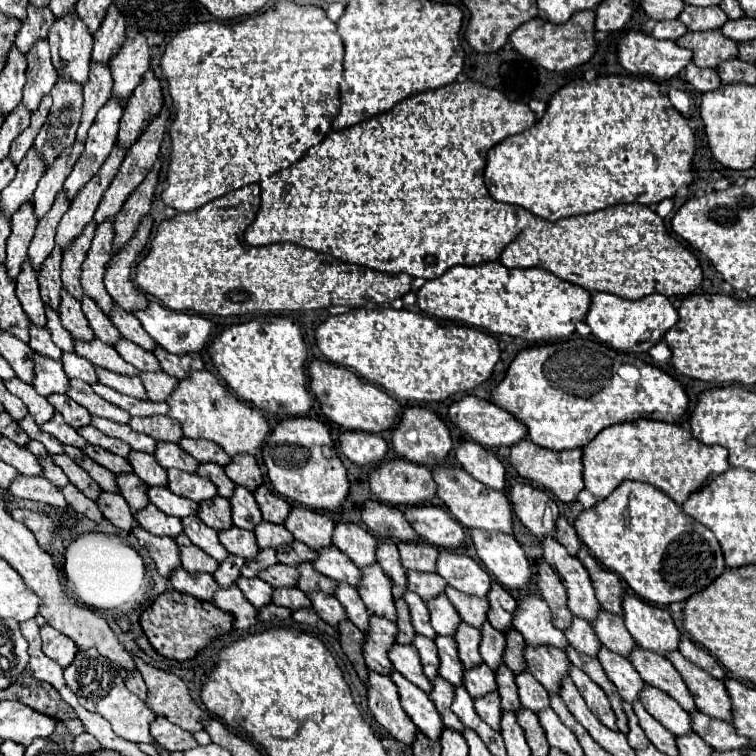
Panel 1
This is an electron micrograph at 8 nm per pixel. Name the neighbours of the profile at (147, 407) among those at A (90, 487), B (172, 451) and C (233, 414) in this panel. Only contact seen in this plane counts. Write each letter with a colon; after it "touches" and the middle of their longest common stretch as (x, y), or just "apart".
A: apart
B: apart
C: touches (168, 407)

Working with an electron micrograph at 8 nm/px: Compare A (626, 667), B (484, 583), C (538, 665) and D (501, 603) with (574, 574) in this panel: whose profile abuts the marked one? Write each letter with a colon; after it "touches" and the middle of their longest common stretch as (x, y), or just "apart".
A: apart
B: apart
C: apart
D: apart

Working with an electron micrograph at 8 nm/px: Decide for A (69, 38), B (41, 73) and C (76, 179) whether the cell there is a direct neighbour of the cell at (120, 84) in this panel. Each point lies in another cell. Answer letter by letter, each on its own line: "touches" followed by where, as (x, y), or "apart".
A: apart
B: apart
C: touches (117, 101)

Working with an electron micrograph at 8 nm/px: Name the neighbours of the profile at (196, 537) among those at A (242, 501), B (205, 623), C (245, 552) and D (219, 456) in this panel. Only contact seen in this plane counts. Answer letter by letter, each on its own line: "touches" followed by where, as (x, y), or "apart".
A: apart
B: apart
C: touches (222, 544)
D: apart

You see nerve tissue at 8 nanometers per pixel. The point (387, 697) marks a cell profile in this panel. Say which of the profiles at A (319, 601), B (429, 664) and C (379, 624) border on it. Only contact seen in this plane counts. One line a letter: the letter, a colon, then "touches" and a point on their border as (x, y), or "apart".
A: apart
B: apart
C: touches (379, 672)

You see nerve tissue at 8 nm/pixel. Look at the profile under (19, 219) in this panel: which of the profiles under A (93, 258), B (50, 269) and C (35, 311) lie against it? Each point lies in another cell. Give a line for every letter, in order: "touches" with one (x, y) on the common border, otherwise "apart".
A: apart
B: apart
C: touches (21, 270)

